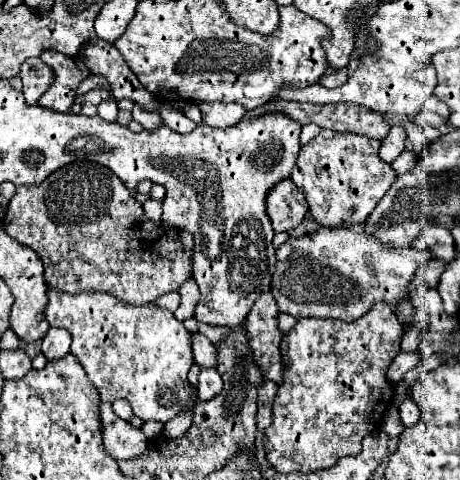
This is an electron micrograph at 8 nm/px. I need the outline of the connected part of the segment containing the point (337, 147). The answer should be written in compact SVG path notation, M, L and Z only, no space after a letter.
M321 129L321 133L313 141L301 147L297 165L291 171L291 179L305 193L309 211L321 227L353 227L363 223L367 215L375 209L379 199L387 193L397 173L389 163L381 161L379 147L381 141L373 141L371 137L357 135L357 133L337 133L333 129Z

